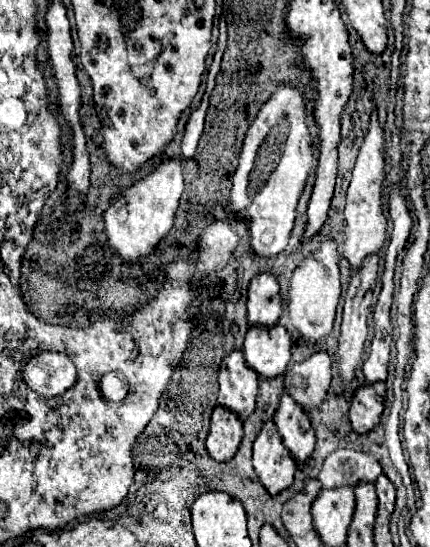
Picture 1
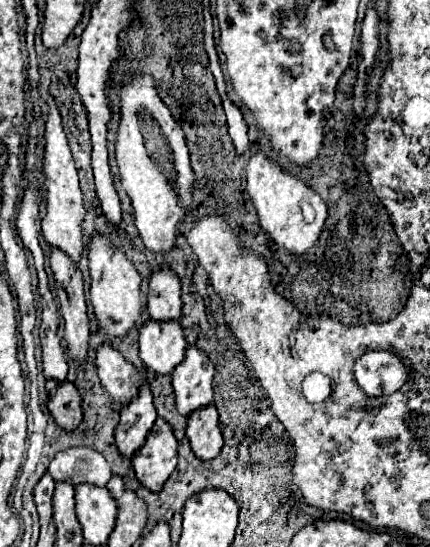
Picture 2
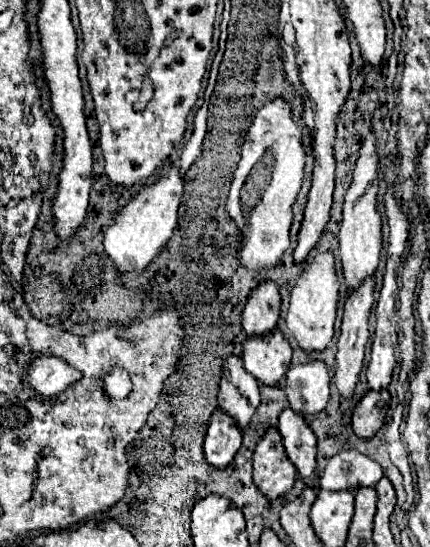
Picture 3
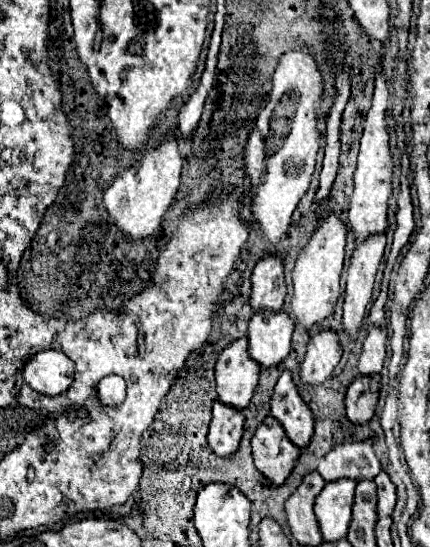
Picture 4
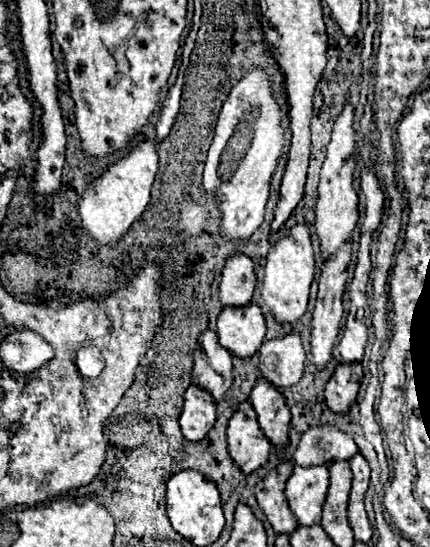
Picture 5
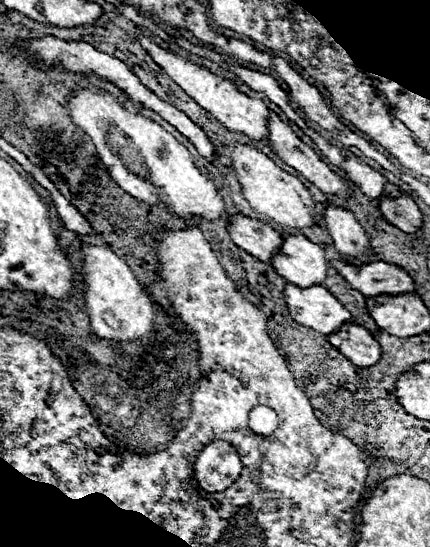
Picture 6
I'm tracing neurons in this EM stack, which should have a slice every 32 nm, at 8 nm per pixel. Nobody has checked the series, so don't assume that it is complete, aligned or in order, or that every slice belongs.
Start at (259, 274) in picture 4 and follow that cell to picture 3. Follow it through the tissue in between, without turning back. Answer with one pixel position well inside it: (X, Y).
(261, 314)

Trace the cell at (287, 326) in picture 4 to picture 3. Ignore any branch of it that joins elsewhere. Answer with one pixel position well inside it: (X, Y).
(267, 359)

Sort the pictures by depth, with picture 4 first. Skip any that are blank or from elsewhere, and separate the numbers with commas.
4, 6, 2, 1, 5, 3

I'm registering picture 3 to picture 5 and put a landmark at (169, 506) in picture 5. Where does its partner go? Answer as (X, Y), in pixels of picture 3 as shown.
(194, 529)

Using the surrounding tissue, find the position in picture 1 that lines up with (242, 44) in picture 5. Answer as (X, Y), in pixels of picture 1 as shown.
(268, 67)

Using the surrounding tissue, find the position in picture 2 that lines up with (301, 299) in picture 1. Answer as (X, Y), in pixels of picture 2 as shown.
(128, 299)

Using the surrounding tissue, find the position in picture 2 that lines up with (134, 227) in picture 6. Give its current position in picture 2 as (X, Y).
(215, 180)

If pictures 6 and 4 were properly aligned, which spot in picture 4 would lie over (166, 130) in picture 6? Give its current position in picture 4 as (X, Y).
(315, 159)

